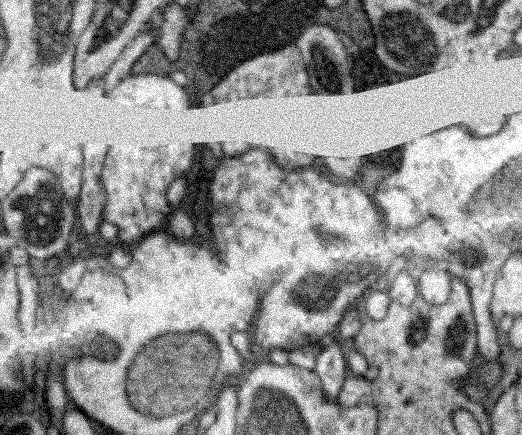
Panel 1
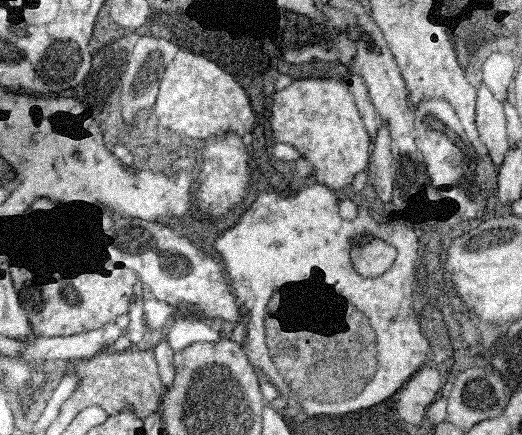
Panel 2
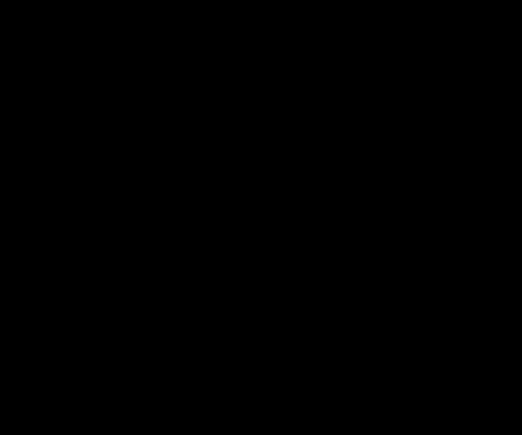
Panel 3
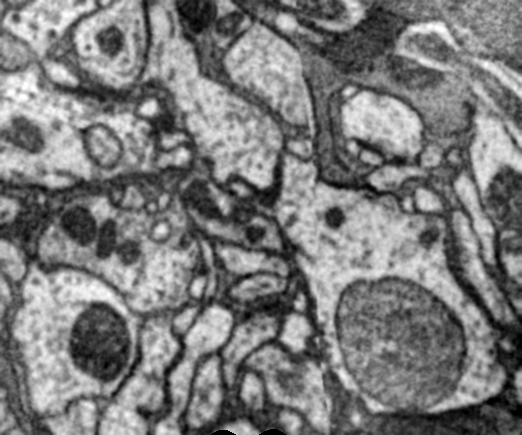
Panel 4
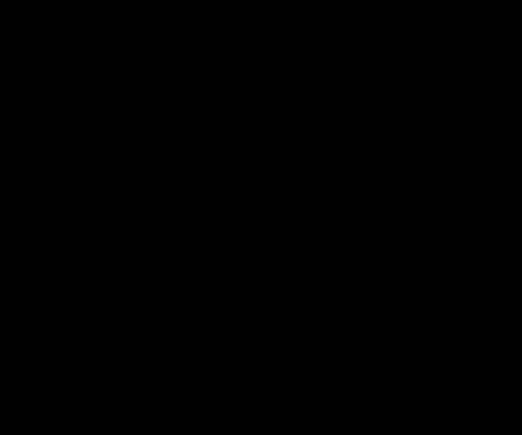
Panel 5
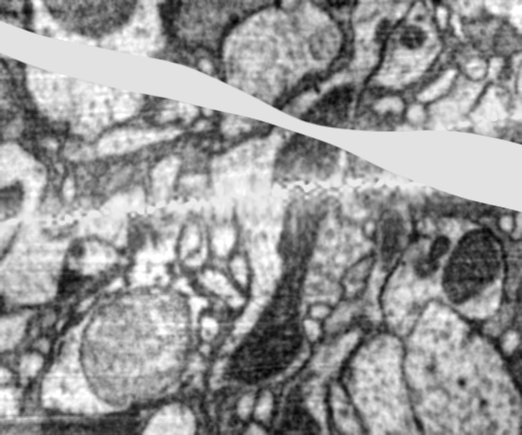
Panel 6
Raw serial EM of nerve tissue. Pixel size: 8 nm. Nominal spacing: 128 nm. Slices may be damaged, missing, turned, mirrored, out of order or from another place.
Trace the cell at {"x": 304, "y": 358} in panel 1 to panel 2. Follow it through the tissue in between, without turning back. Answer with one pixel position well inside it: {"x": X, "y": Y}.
{"x": 183, "y": 333}

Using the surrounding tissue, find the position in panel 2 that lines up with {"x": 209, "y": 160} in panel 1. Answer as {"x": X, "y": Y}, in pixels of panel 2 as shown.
{"x": 262, "y": 128}

